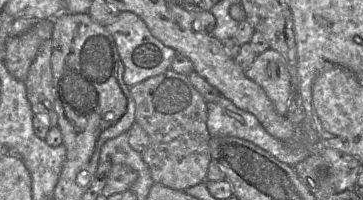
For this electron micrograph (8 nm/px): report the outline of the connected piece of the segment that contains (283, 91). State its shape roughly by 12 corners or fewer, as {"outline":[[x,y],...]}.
{"outline":[[268,48],[245,74],[286,116],[291,79],[282,55]]}

